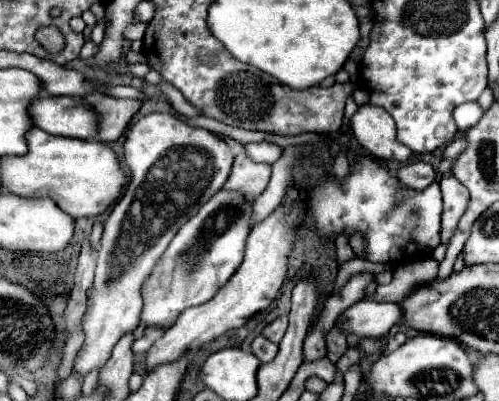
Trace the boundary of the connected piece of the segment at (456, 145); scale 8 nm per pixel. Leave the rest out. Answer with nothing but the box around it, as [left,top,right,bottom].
[443,136,467,158]

